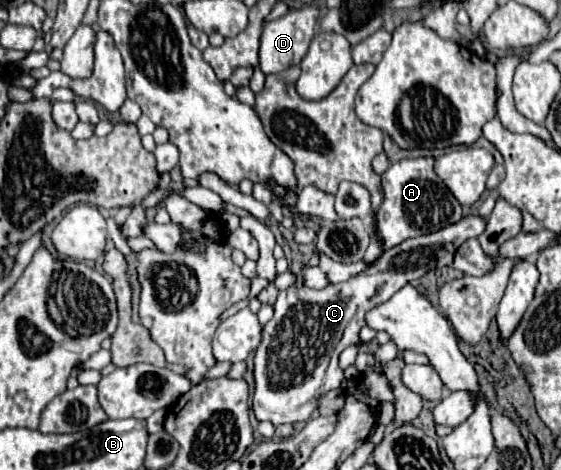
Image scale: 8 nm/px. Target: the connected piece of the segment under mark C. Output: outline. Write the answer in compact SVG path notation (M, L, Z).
M473 214L463 218L457 224L451 224L447 228L441 228L433 234L419 236L405 240L381 254L373 264L369 264L361 274L355 278L341 282L341 284L329 284L323 290L307 288L307 286L289 286L287 290L281 290L275 302L275 316L263 326L263 338L259 348L255 350L253 360L253 378L255 378L255 392L253 392L253 412L257 420L269 420L275 426L283 422L305 422L317 408L317 398L329 390L337 390L341 382L345 380L343 370L337 366L337 358L343 348L353 346L359 342L359 330L365 326L365 314L367 310L373 310L375 306L387 302L397 290L401 290L411 280L421 278L425 272L433 270L437 262L443 266L451 266L453 254L457 246L461 246L469 238L477 238L481 230L485 228L485 218Z

